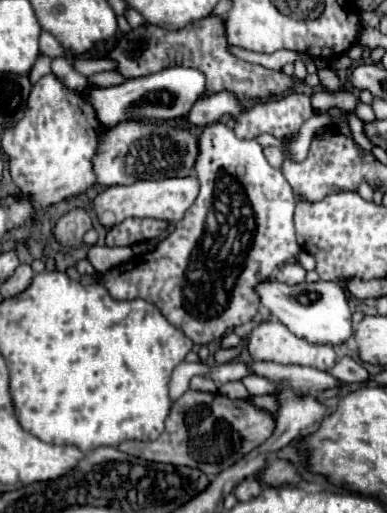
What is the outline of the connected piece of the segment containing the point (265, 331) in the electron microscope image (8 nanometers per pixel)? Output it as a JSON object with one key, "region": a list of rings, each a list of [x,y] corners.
{"region":[[[267,320],[255,326],[249,336],[247,350],[253,360],[271,360],[277,364],[301,364],[317,370],[329,370],[335,364],[335,352],[331,344],[311,344],[307,340],[301,340],[295,334],[291,334],[287,326],[281,324],[279,320]]]}

